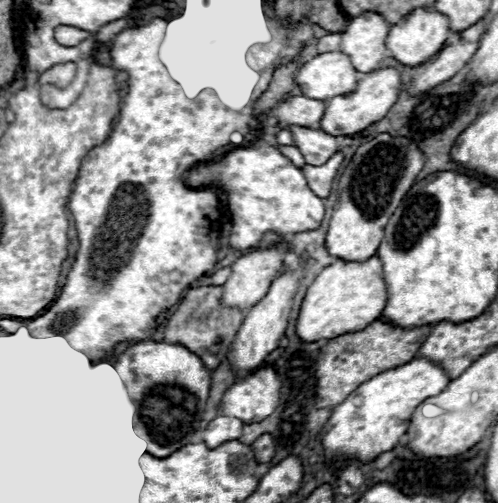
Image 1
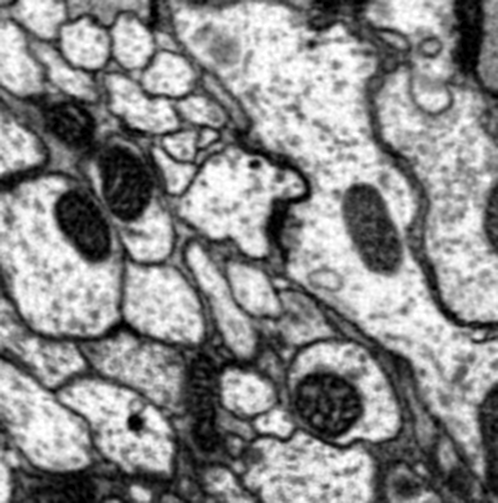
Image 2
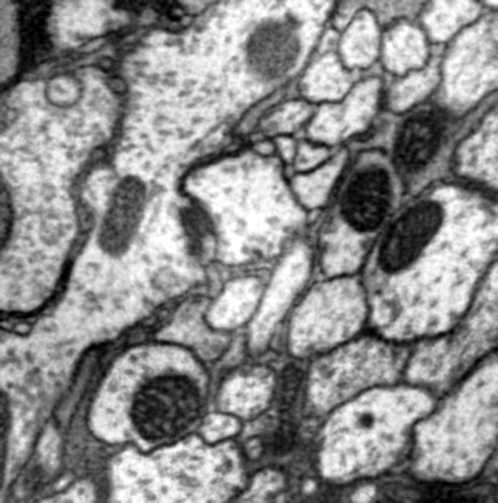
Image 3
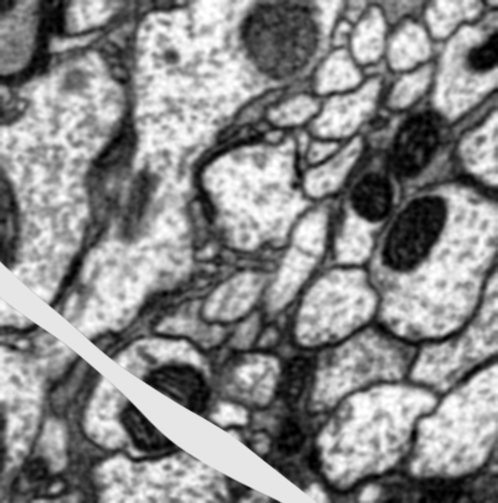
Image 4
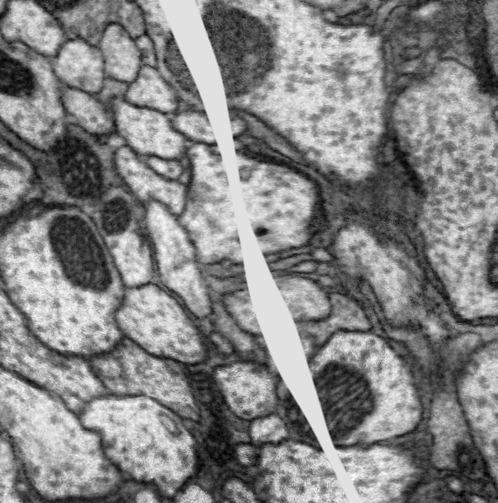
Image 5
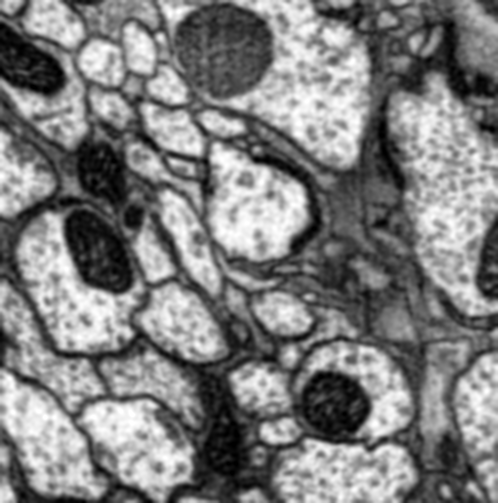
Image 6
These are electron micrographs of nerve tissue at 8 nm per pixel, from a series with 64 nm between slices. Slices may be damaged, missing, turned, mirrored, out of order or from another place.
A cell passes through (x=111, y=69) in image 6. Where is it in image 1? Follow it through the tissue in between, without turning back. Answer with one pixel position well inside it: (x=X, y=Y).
(x=417, y=39)

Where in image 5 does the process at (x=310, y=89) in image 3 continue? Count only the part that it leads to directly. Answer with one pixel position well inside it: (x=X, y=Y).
(x=149, y=91)

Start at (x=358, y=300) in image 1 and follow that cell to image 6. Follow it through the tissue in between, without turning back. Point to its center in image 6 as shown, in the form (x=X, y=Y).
(x=176, y=320)

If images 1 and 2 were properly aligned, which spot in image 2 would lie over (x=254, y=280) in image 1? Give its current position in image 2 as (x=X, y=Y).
(x=244, y=281)

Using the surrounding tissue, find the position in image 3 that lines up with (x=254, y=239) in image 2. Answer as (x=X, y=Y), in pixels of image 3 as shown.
(x=236, y=245)

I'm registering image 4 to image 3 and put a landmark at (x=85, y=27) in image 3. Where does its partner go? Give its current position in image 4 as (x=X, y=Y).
(x=95, y=15)

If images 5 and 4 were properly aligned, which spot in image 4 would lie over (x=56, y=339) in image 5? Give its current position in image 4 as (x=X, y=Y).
(x=442, y=329)

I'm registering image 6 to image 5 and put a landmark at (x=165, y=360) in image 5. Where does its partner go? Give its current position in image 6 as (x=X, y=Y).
(x=174, y=357)

